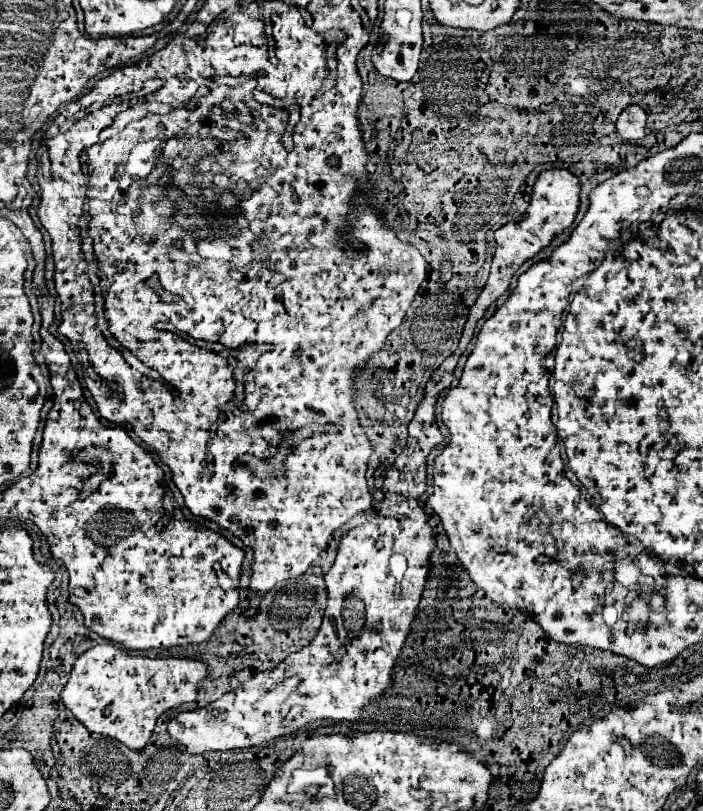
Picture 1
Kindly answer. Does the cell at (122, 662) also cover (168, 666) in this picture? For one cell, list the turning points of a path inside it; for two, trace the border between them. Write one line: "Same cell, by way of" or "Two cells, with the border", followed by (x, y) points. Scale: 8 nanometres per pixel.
Same cell, by way of (145, 664)

